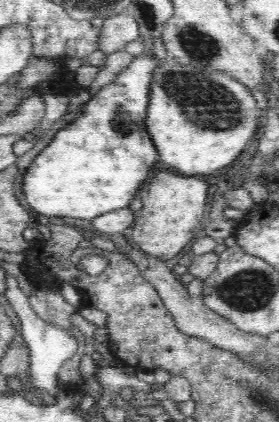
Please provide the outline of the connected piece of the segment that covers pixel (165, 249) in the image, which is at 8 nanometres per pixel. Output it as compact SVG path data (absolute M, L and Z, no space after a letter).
M158 171L148 185L148 199L138 212L139 220L133 227L131 238L138 248L152 257L174 259L188 242L202 234L202 219L206 206L206 181L198 177L180 177L166 171Z

